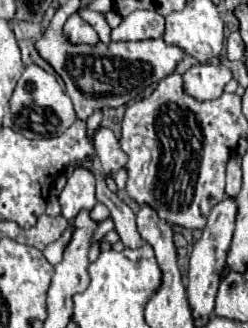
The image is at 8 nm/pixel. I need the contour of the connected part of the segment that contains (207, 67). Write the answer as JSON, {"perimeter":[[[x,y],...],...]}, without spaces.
{"perimeter":[[[198,63],[192,65],[184,75],[184,91],[198,99],[198,101],[210,101],[218,99],[224,91],[224,85],[232,79],[232,73],[226,65],[212,65],[212,63]]]}

